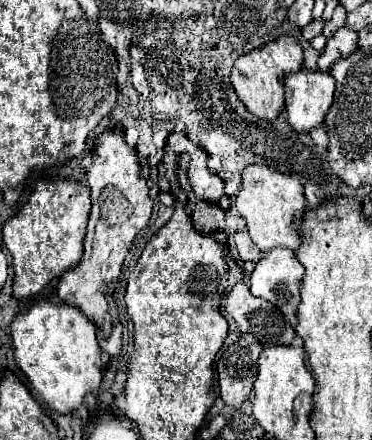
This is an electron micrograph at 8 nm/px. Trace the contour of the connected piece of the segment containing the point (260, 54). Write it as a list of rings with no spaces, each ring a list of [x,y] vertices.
[[[281,36],[277,40],[271,40],[263,44],[261,48],[241,54],[231,70],[231,84],[239,96],[239,100],[247,106],[249,112],[253,112],[259,118],[273,120],[281,114],[285,106],[283,98],[283,82],[285,76],[293,70],[299,70],[303,66],[303,50],[299,46],[299,40],[293,36]]]

